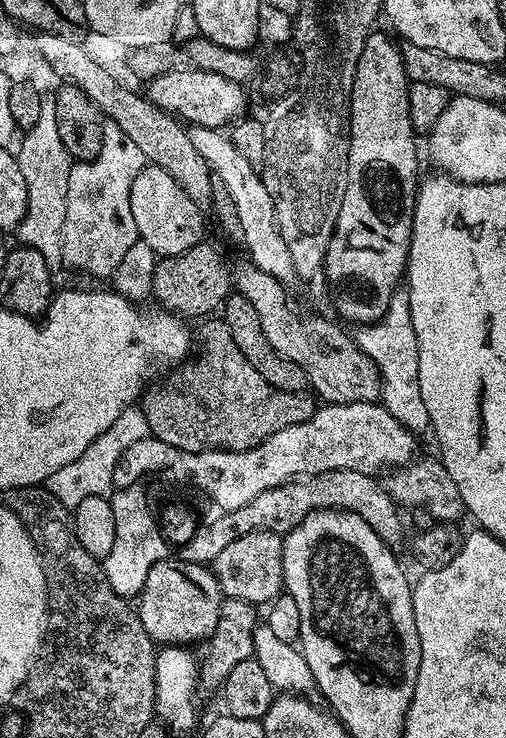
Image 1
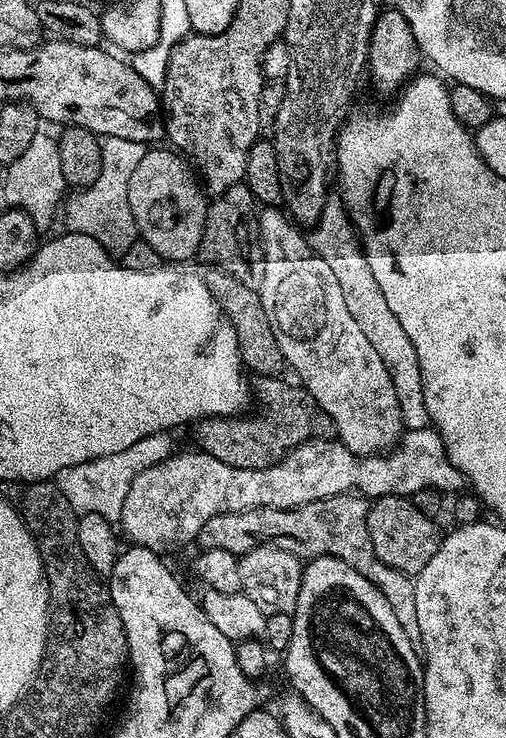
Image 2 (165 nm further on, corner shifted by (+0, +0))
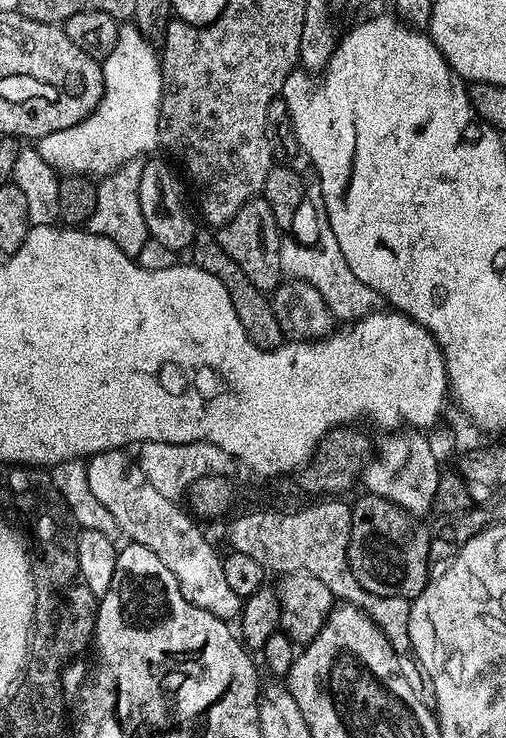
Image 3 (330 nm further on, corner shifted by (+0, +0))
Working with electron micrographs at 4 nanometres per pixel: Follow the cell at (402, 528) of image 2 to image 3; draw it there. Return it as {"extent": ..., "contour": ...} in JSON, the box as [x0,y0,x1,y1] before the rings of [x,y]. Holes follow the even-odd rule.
{"extent":[347,493,430,599],"contour":[[[365,493],[360,496],[350,506],[351,520],[348,527],[347,562],[351,573],[354,574],[358,584],[372,594],[413,599],[424,589],[430,576],[427,541],[422,536],[418,536],[413,526],[415,523],[400,508],[372,493]]]}

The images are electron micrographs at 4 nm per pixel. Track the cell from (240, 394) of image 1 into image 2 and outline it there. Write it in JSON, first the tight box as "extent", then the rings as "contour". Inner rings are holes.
{"extent":[194,376,336,470],"contour":[[[256,376],[254,380],[254,404],[256,400],[256,413],[253,416],[249,414],[237,414],[234,416],[211,416],[208,420],[197,420],[194,425],[196,431],[196,444],[195,447],[201,452],[210,454],[214,458],[218,458],[218,462],[226,462],[226,466],[238,466],[242,470],[262,470],[266,466],[274,466],[278,461],[283,458],[287,452],[293,452],[299,444],[304,444],[307,440],[326,440],[335,433],[336,427],[330,418],[330,414],[326,414],[326,410],[322,410],[322,406],[318,406],[318,402],[314,402],[314,398],[309,394],[303,386],[299,383],[291,382],[287,384],[286,381],[280,380],[276,376]]]}

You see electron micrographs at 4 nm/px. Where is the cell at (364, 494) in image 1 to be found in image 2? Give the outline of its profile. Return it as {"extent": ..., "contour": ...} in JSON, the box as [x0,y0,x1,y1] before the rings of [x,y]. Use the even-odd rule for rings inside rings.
{"extent":[201,492,423,653],"contour":[[[344,492],[341,496],[331,496],[318,502],[303,504],[297,508],[251,508],[245,512],[227,512],[218,514],[202,526],[201,534],[208,540],[208,532],[216,532],[216,540],[224,544],[224,550],[230,550],[238,558],[263,544],[272,544],[278,550],[293,552],[301,561],[307,562],[319,556],[333,556],[344,560],[358,574],[362,574],[390,602],[390,610],[398,617],[410,646],[423,653],[422,630],[418,630],[418,610],[414,606],[415,579],[399,570],[382,563],[376,557],[370,534],[367,532],[367,514],[369,501],[359,494]]]}

